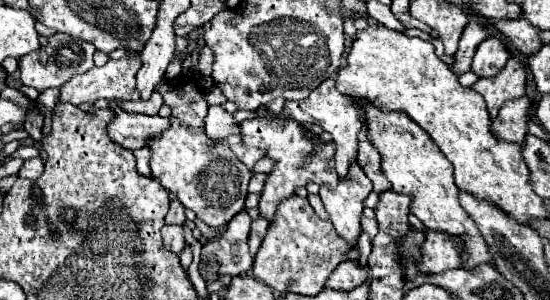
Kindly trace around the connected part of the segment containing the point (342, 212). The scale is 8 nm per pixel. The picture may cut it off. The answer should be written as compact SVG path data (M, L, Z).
M358 164L350 166L348 176L342 178L336 188L320 188L320 198L326 212L330 214L330 222L350 246L354 246L362 234L360 218L364 210L364 200L370 192L372 182Z

